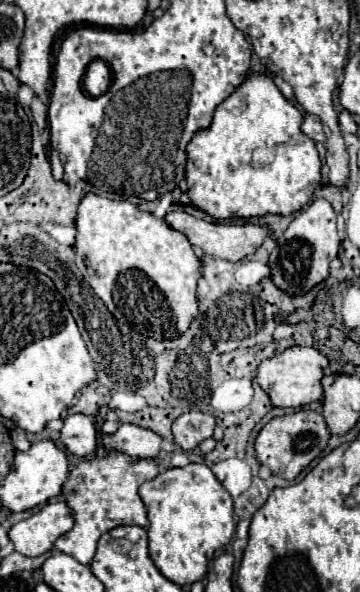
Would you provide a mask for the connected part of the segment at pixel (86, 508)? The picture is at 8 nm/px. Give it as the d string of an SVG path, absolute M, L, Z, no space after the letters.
M110 452L102 458L90 458L78 462L62 488L62 498L70 504L76 522L70 532L62 534L56 540L54 544L56 550L74 556L82 564L90 564L96 554L100 534L124 524L136 524L144 528L148 524L148 518L146 508L138 496L138 488L146 480L152 480L156 474L158 474L156 460L128 458L120 452Z

